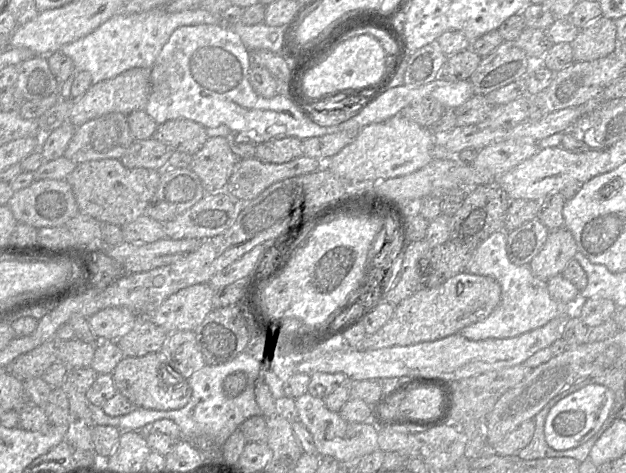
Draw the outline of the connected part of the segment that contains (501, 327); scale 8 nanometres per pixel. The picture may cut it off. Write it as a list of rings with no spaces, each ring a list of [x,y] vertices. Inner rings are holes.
[[[497,231],[481,243],[474,250],[466,270],[472,274],[492,277],[501,287],[501,300],[494,311],[486,319],[459,332],[468,340],[513,338],[542,327],[557,316],[568,315],[574,307],[560,304],[553,299],[549,294],[547,281],[537,278],[529,266],[517,266],[509,260],[505,231]]]

